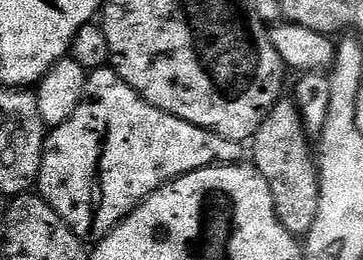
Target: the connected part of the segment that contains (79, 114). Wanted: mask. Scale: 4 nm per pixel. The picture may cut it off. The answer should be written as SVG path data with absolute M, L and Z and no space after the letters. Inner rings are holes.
M112 68L94 70L86 77L85 97L75 112L66 122L46 133L36 189L45 203L77 233L78 238L100 240L160 186L208 166L240 163L241 150L243 146L240 142L212 134L144 102Z

